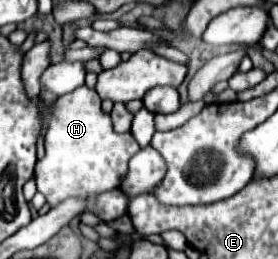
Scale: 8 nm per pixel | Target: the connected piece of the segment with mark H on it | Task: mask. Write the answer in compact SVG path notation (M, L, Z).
M80 86L48 106L46 154L34 168L38 192L46 196L46 202L52 208L66 198L96 200L98 194L120 186L128 172L128 160L138 150L140 146L130 132L118 134L112 128L112 118L102 110L102 98L98 98L98 92Z

